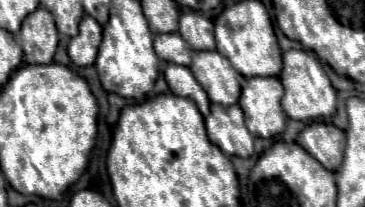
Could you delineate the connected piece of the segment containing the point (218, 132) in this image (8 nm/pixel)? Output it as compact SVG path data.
M212 104L210 116L206 118L206 130L208 130L208 138L212 144L216 144L224 154L230 156L240 156L240 158L248 158L254 154L254 138L248 132L248 128L244 126L244 116L240 114L240 106L220 106L220 104Z

